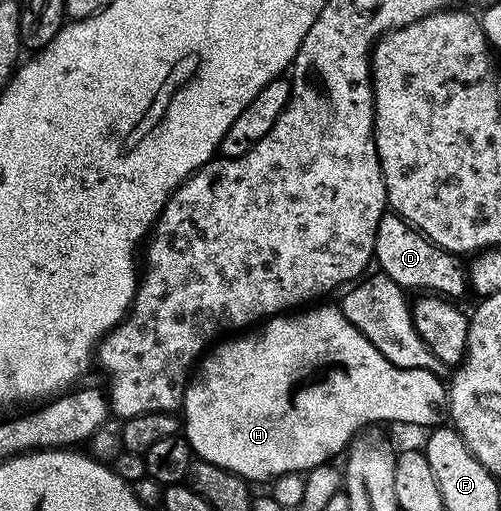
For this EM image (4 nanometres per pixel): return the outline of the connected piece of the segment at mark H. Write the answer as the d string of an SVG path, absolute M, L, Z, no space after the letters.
M327 303L264 320L260 333L232 336L227 339L232 341L216 344L198 362L183 392L181 406L181 429L198 460L228 469L248 483L271 483L287 474L315 469L339 452L340 456L357 434L374 421L408 421L411 425L439 427L448 420L449 389L442 376L427 369L395 366L346 318L341 308L323 304Z

